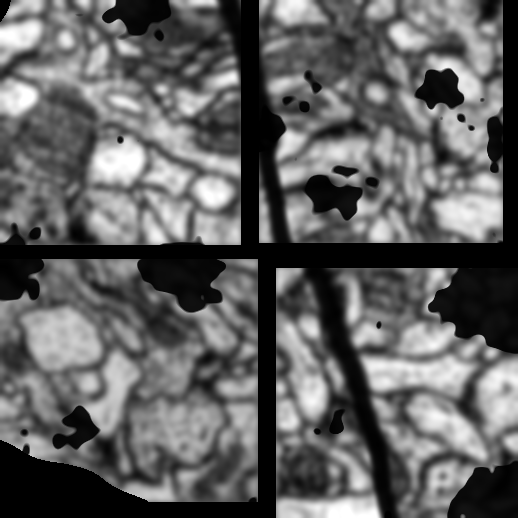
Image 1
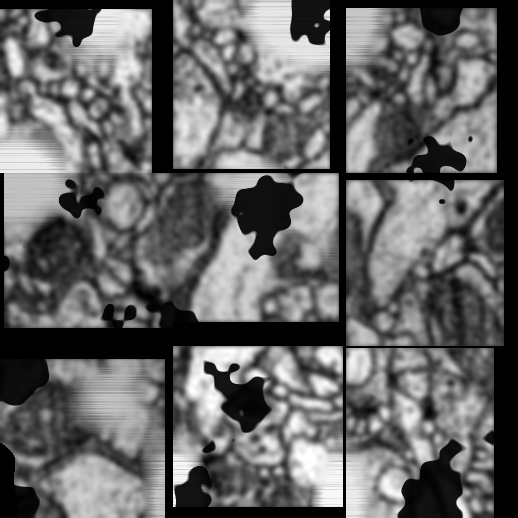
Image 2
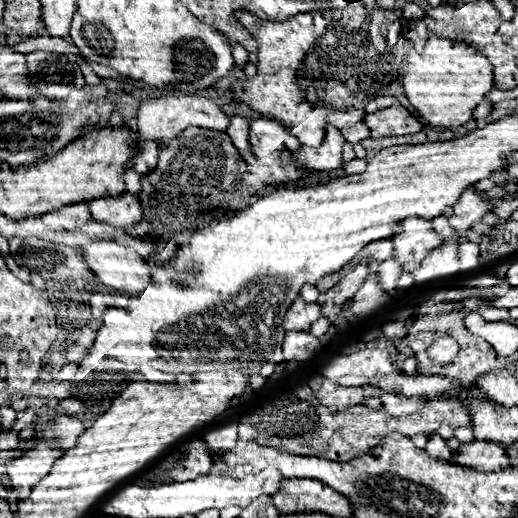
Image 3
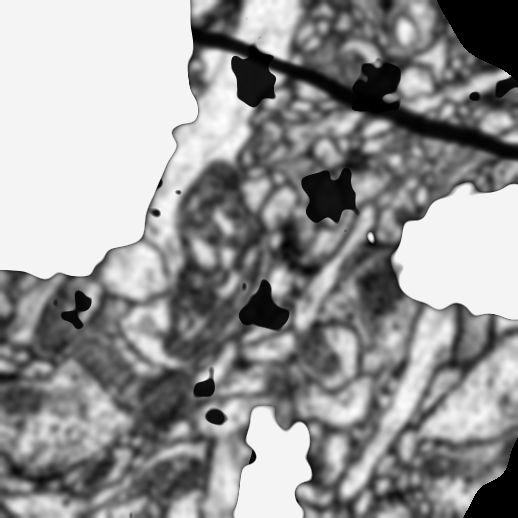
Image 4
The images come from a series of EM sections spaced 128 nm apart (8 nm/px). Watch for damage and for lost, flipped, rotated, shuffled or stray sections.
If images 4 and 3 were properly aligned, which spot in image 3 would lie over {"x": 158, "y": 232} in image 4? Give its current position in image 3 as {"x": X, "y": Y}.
{"x": 216, "y": 263}

